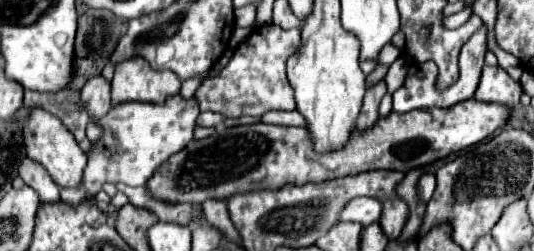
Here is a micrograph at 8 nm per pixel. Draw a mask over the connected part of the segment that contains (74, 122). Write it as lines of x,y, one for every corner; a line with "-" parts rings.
25,90
24,106
41,106
43,110
51,112
53,116
57,116
75,136
77,144
87,152
89,140
85,136
85,128
87,128
87,110
83,108
81,100
79,100
79,92
73,90
61,90
55,93
39,93
32,90

